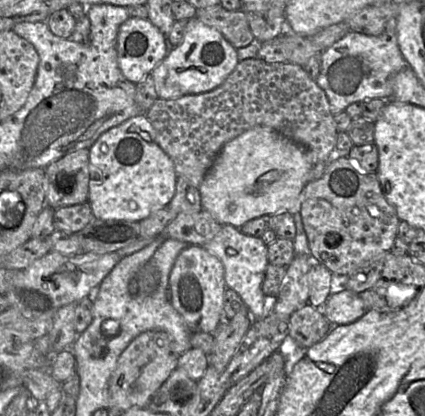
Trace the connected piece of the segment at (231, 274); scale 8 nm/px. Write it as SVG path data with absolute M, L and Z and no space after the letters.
M223 224L220 231L203 247L215 255L224 266L227 288L234 290L248 307L253 320L261 320L269 313L269 303L262 290L268 265L267 246L260 237L244 234L239 228Z

